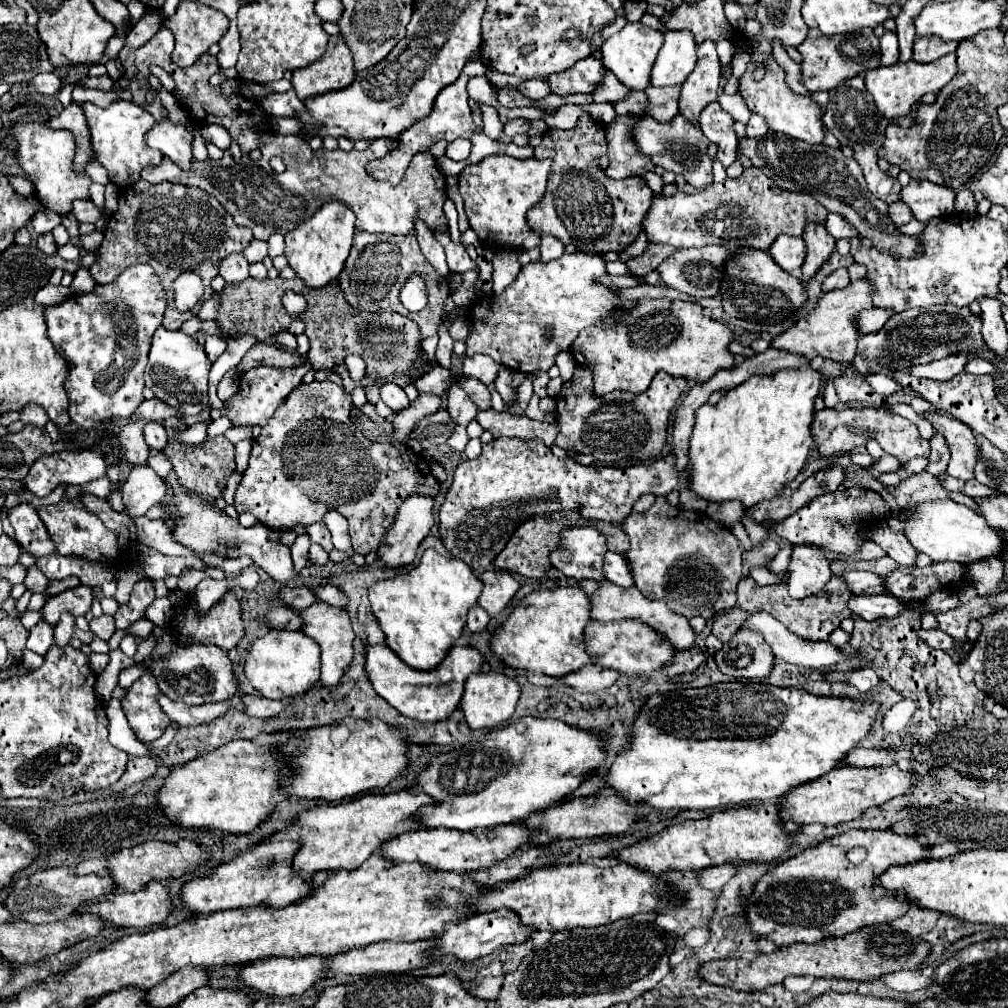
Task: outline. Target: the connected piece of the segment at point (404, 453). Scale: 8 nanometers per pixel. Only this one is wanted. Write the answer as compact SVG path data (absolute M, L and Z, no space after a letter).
M313 381L295 387L279 405L269 423L261 427L261 435L253 439L249 467L235 491L237 513L253 513L259 523L273 531L289 531L297 525L311 525L323 519L323 515L331 507L317 499L357 499L343 505L333 505L333 509L337 509L349 521L353 551L359 555L367 555L369 551L379 547L381 539L395 521L399 505L407 499L407 495L419 493L437 497L439 483L433 477L427 459L423 455L417 455L405 443L399 445L367 441L365 435L359 433L349 419L351 407L353 403L349 393L331 381Z

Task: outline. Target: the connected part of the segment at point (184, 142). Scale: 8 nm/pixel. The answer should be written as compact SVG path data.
M169 117L155 121L155 125L145 133L145 143L151 149L161 151L165 157L169 157L175 165L179 165L185 171L187 167L191 167L193 161L191 139L193 135L185 129L185 125L173 123Z

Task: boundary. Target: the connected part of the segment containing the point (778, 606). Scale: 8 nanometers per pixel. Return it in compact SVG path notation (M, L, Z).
M743 577L737 587L737 597L739 597L737 605L731 611L717 615L711 625L711 633L723 643L729 641L729 637L733 637L737 633L737 629L743 625L743 621L747 617L751 617L755 611L765 611L765 613L773 615L791 633L795 633L803 639L811 639L811 641L825 641L829 637L829 633L833 633L841 625L843 619L855 617L855 615L851 615L851 611L847 611L847 599L851 597L851 593L843 587L841 577L831 577L831 581L819 593L809 595L805 599L793 599L789 595L785 583L773 583L767 587L761 587L753 581L753 577Z

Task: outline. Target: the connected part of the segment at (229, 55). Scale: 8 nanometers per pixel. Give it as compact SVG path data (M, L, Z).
M237 25L231 27L231 29L225 33L225 37L219 41L219 45L221 45L221 53L217 55L219 65L221 65L223 69L227 69L227 67L235 67L235 63L237 63L237 55L239 55L239 49L241 49L241 45L239 45L239 31L237 31Z

